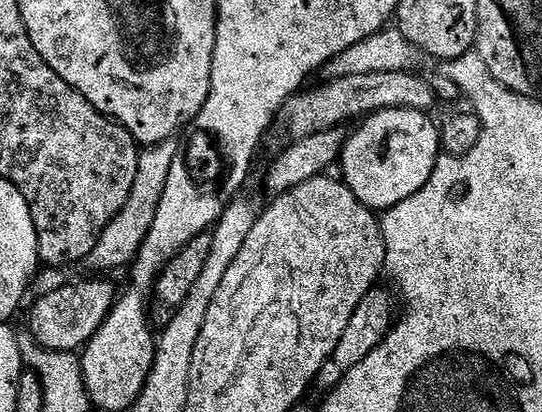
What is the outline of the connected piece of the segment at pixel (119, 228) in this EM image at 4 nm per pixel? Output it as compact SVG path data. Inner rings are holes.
M178 136L161 141L153 147L144 148L137 159L135 185L128 195L127 205L120 210L119 214L108 223L107 229L97 239L95 249L88 254L85 260L86 266L97 270L97 273L109 273L113 269L130 266L136 259L143 241L154 224L155 212L162 200L163 190L166 188L167 178L170 177L171 169L176 166L177 160L183 151L183 143Z

